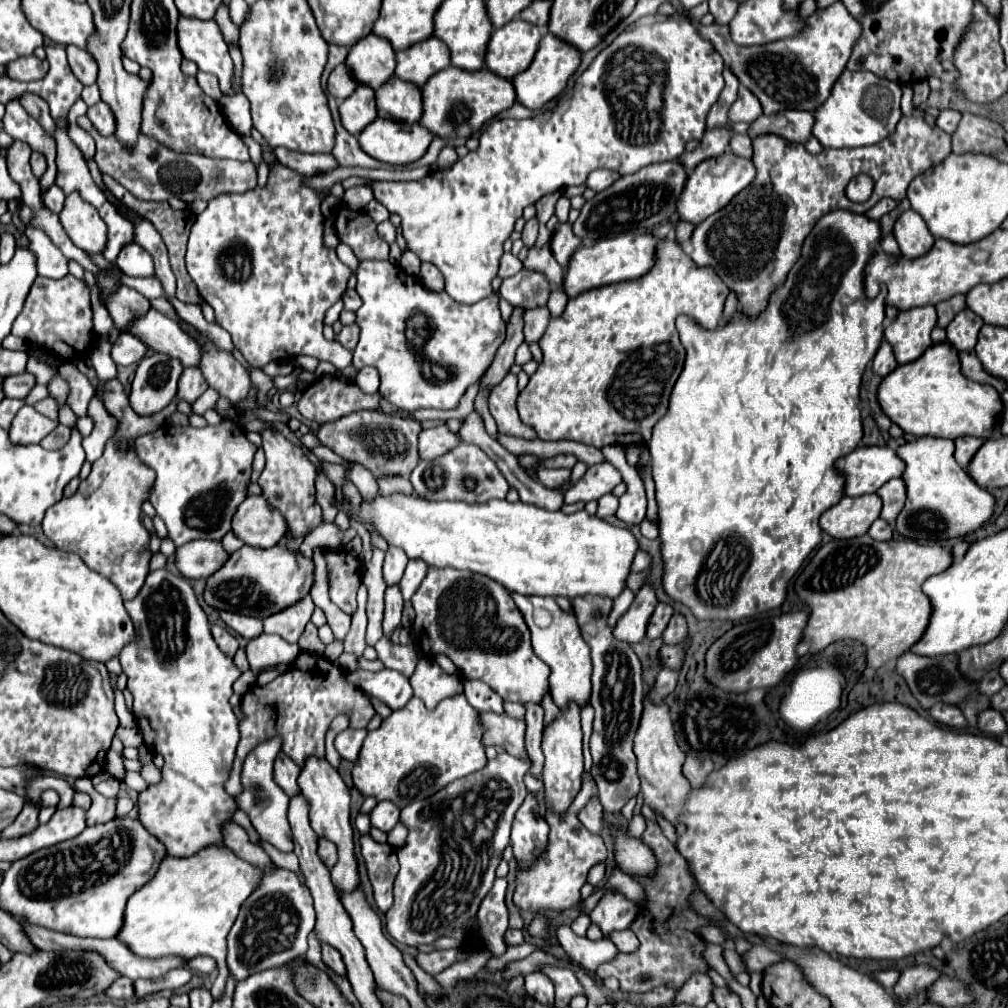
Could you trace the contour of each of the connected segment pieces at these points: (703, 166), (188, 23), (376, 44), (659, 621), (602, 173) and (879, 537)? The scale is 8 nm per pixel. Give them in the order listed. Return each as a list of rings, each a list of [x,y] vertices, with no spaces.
[[[725,151],[719,157],[711,157],[701,161],[685,181],[685,189],[681,191],[681,201],[677,201],[677,215],[681,221],[689,221],[699,225],[715,211],[723,209],[739,191],[743,191],[755,179],[755,165],[751,159],[737,157],[731,151]]]
[[[179,15],[177,45],[185,59],[197,63],[201,71],[213,73],[219,79],[219,87],[223,93],[235,93],[231,87],[233,61],[229,57],[229,47],[223,41],[221,29],[213,19],[201,21],[195,17]]]
[[[375,33],[357,41],[357,45],[349,49],[345,63],[359,83],[373,89],[383,85],[397,65],[393,45],[385,43],[385,37],[377,37]]]
[[[659,603],[649,619],[649,627],[647,627],[647,637],[649,639],[657,639],[663,635],[669,619],[673,615],[673,609],[667,605],[667,603]]]
[[[597,169],[589,175],[587,179],[587,187],[595,189],[595,191],[601,191],[601,189],[607,189],[609,185],[613,185],[613,181],[617,181],[617,177],[621,177],[619,173],[613,173],[609,169]]]
[[[877,519],[877,521],[873,521],[873,525],[869,527],[869,535],[871,535],[875,541],[889,541],[891,535],[893,535],[893,531],[891,531],[891,527],[889,527],[887,521]]]

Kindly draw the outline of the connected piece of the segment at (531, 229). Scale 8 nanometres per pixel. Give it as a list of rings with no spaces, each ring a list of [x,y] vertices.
[[[531,219],[531,221],[527,221],[525,223],[525,227],[523,227],[523,243],[525,243],[525,247],[527,249],[531,249],[533,245],[535,245],[535,241],[537,241],[537,219]]]

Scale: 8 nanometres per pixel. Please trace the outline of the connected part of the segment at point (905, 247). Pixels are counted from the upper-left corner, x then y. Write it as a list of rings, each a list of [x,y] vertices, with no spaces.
[[[913,209],[901,213],[901,217],[895,221],[893,233],[895,233],[899,249],[905,257],[921,257],[935,243],[935,237],[927,229],[923,217],[919,213],[915,213]]]

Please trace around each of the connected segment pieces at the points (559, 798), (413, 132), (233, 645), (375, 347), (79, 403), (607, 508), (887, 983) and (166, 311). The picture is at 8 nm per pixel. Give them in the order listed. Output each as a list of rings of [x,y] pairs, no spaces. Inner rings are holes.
[[[569,705],[565,713],[561,713],[543,733],[543,755],[545,755],[545,769],[543,769],[543,785],[545,785],[545,807],[563,815],[573,799],[581,789],[581,775],[583,775],[583,733],[579,723],[579,707]]]
[[[377,117],[359,135],[361,149],[389,165],[407,165],[421,159],[431,141],[433,135],[423,125],[401,125],[383,117]]]
[[[213,625],[213,627],[211,627],[211,633],[213,633],[215,643],[219,645],[219,649],[221,649],[227,657],[233,657],[235,651],[239,649],[237,639],[235,639],[227,629],[223,629],[223,627],[219,627],[219,625]]]
[[[359,261],[355,271],[357,293],[363,305],[357,309],[357,323],[361,327],[361,339],[353,349],[353,367],[375,367],[381,377],[379,393],[393,405],[413,409],[453,409],[467,391],[491,365],[499,345],[505,339],[505,321],[499,313],[499,297],[491,295],[473,305],[453,301],[445,291],[425,291],[421,281],[407,275],[401,267],[389,261]]]
[[[67,363],[61,367],[61,375],[67,379],[69,387],[71,387],[71,395],[69,395],[69,407],[75,411],[77,417],[85,417],[87,415],[87,403],[92,399],[95,389],[91,387],[89,379],[85,375],[81,375],[81,371],[77,371],[75,365]]]
[[[607,493],[605,497],[601,497],[598,502],[597,508],[597,517],[603,519],[608,516],[615,515],[615,511],[617,511],[617,497],[613,497],[611,493]]]
[[[889,969],[889,971],[879,971],[879,973],[875,973],[875,975],[873,975],[873,979],[875,979],[875,981],[879,981],[885,989],[889,989],[889,991],[891,991],[891,989],[893,989],[893,985],[899,981],[899,975],[901,975],[899,971]]]
[[[156,298],[150,300],[151,306],[157,309],[158,311],[161,311],[164,315],[167,315],[168,317],[172,318],[176,322],[182,322],[179,315],[177,315],[176,311],[174,310],[173,306],[163,298]]]

